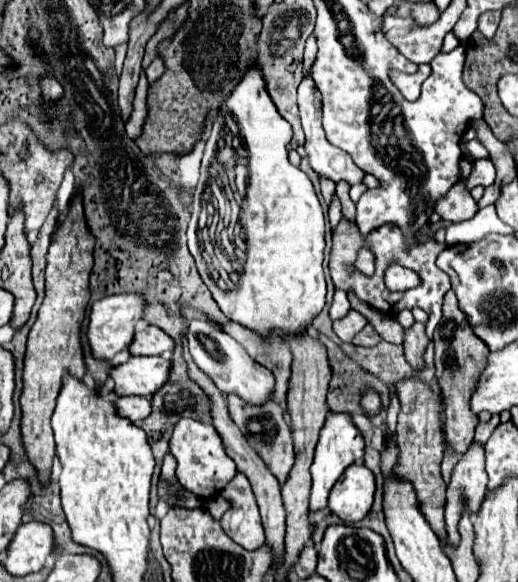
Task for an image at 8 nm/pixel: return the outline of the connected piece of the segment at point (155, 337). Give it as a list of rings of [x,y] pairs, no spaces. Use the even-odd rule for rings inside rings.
[[[148,326],[142,332],[134,334],[134,342],[130,344],[130,352],[134,356],[160,356],[168,350],[174,350],[174,340],[158,326]]]

